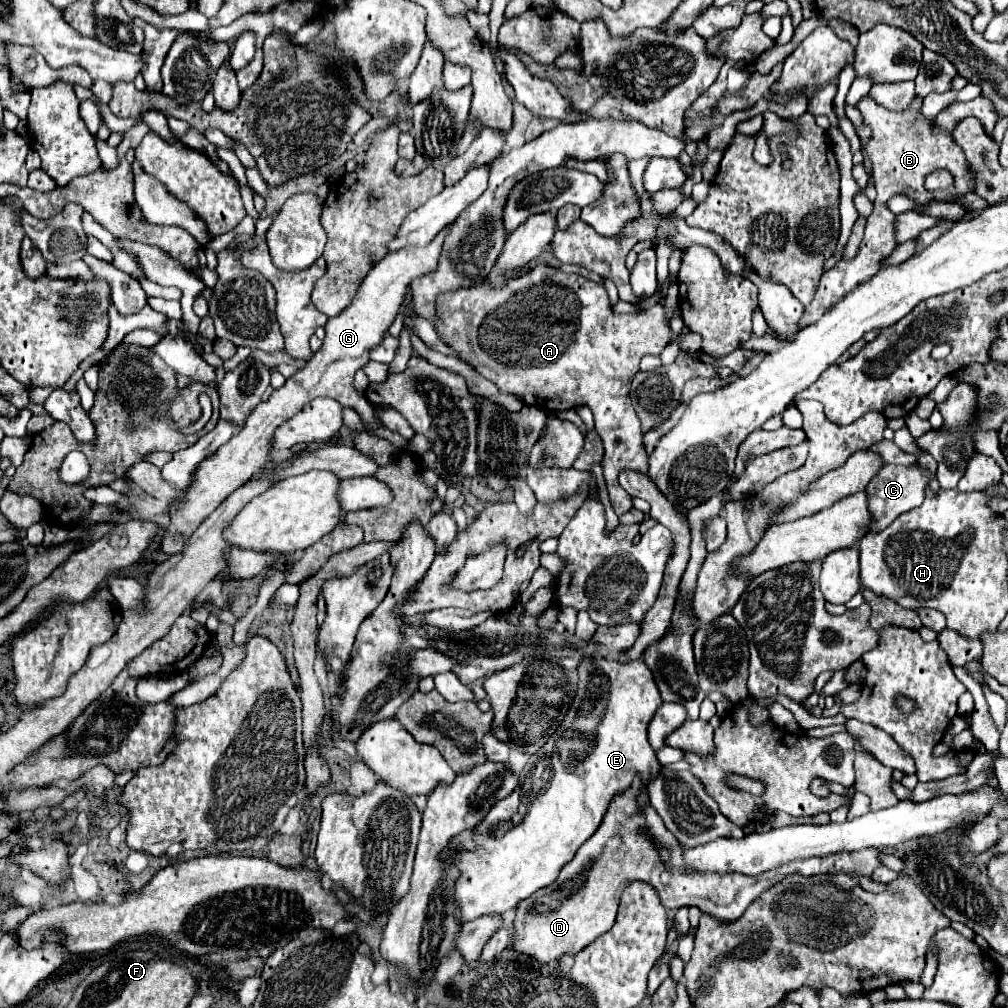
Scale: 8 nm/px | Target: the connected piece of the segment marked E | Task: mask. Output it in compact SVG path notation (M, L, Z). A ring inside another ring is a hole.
M594 654L580 662L576 696L558 732L530 756L514 792L500 800L476 828L456 834L452 844L440 854L442 860L448 860L460 870L454 892L458 922L470 922L486 914L504 914L514 910L520 900L526 900L536 890L554 884L562 866L574 858L576 850L600 826L612 796L628 788L636 774L640 774L644 782L654 776L658 762L646 732L660 706L662 696L654 682L654 674L642 660L618 662Z

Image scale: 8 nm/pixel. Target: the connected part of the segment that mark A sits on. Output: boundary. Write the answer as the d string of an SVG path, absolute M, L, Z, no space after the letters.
M538 264L518 278L508 278L500 288L492 288L482 282L478 286L438 296L438 316L440 322L436 324L436 330L440 338L458 350L476 372L492 380L500 392L516 394L526 406L534 406L544 412L570 410L582 404L592 410L595 429L606 448L602 468L612 508L618 516L628 512L632 508L632 500L618 484L618 474L622 470L636 470L648 478L648 456L642 444L640 420L628 398L630 382L638 372L638 364L644 354L658 356L662 348L676 338L666 324L664 308L654 306L636 316L614 316L608 294L600 284L578 274L566 274L548 264Z

